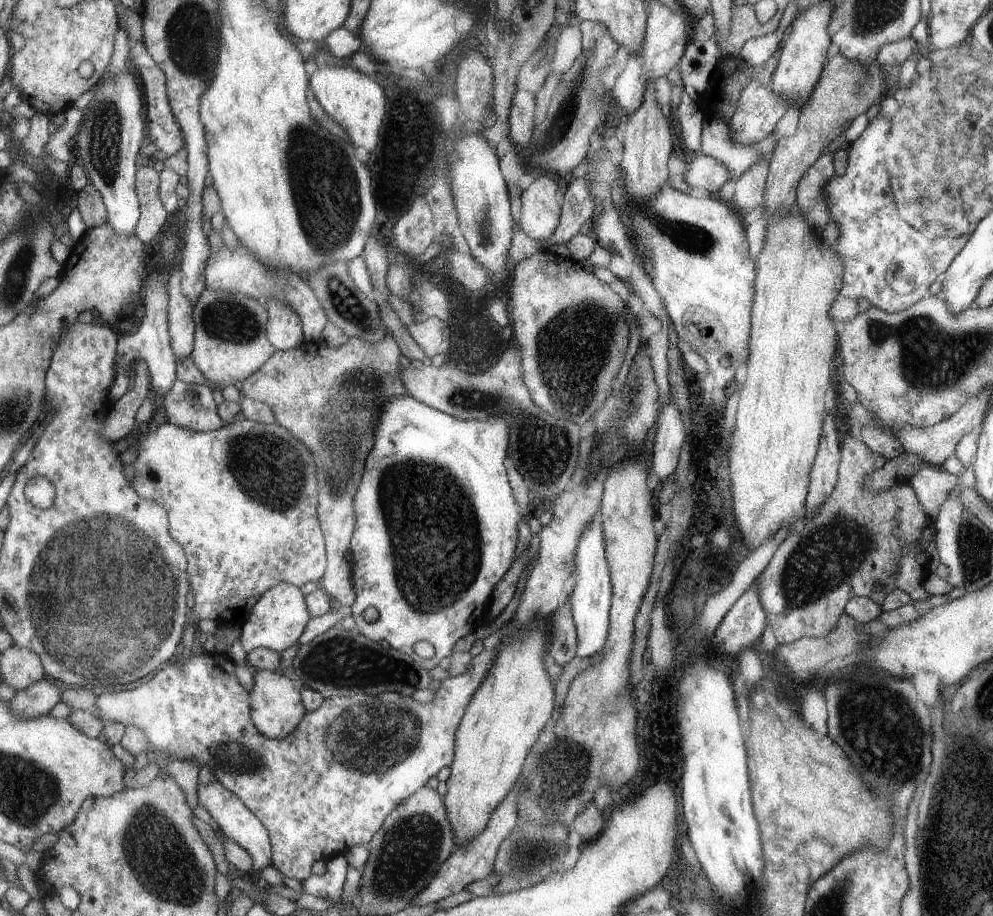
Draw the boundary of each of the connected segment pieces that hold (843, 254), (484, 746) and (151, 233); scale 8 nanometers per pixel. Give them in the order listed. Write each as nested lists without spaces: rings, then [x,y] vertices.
[[[875,115],[867,123],[863,132],[849,144],[846,150],[846,170],[843,175],[833,175],[824,186],[823,196],[828,210],[828,222],[833,222],[838,228],[838,239],[834,248],[843,261],[843,282],[841,296],[857,299],[865,297],[871,307],[881,309],[886,313],[896,313],[927,295],[932,282],[939,279],[948,264],[952,262],[961,247],[967,242],[969,235],[958,237],[927,237],[903,220],[899,220],[899,206],[888,180],[888,172],[884,165],[884,144],[891,127],[891,121]]]
[[[549,620],[537,622],[538,626],[529,633],[518,633],[504,645],[490,668],[482,685],[477,689],[460,727],[456,732],[456,755],[447,780],[448,790],[444,796],[448,817],[456,834],[456,846],[467,845],[484,832],[497,807],[516,786],[522,776],[526,760],[537,744],[540,734],[548,728],[556,715],[556,686],[545,668],[545,636],[543,630],[549,628]]]
[[[143,162],[138,167],[136,189],[142,213],[135,234],[146,244],[163,231],[171,214],[165,208],[160,195],[160,166]]]

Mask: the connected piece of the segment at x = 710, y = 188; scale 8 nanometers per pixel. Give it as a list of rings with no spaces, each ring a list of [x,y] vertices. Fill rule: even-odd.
[[[699,154],[686,165],[685,170],[682,179],[691,188],[705,188],[709,193],[719,191],[724,182],[735,178],[721,161]]]

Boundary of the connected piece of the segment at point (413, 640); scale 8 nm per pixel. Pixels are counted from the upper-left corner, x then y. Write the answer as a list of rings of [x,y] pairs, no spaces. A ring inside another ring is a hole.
[[[411,394],[393,395],[380,408],[375,434],[376,444],[366,460],[366,469],[363,478],[360,480],[360,487],[355,498],[357,526],[350,548],[352,552],[352,579],[354,580],[357,598],[351,605],[352,615],[356,620],[359,633],[378,643],[387,642],[391,648],[419,659],[421,666],[430,672],[433,672],[433,669],[445,656],[451,658],[451,652],[461,638],[475,632],[477,624],[487,616],[487,612],[490,612],[493,592],[495,592],[497,584],[505,578],[518,556],[521,506],[515,500],[515,493],[513,494],[513,488],[509,484],[507,468],[503,462],[509,455],[510,432],[510,422],[505,417],[491,416],[483,420],[464,421],[418,401]],[[421,640],[429,642],[434,647],[435,654],[430,659],[419,658],[413,650],[413,646]]]

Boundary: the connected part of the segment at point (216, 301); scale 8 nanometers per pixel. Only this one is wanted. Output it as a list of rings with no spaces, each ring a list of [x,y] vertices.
[[[205,287],[203,292],[199,295],[198,301],[194,306],[194,319],[196,322],[196,335],[195,335],[195,346],[194,351],[192,352],[192,359],[197,363],[197,366],[201,369],[201,372],[205,374],[208,378],[210,384],[213,386],[220,385],[221,387],[233,386],[240,387],[241,383],[244,380],[247,380],[252,374],[264,366],[265,363],[278,351],[278,348],[273,346],[273,343],[269,340],[268,337],[268,320],[269,313],[266,304],[260,300],[253,297],[248,297],[245,295],[238,295],[230,293],[228,290],[213,290],[211,287]]]

